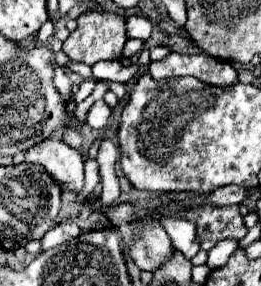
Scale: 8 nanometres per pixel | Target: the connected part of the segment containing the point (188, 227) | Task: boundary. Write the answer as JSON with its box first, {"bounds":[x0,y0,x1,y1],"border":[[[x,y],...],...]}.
{"bounds":[163,217,199,259],"border":[[[167,217],[167,221],[163,221],[163,229],[171,237],[175,249],[181,251],[187,259],[193,259],[197,255],[199,239],[197,239],[195,223],[189,223],[189,221],[177,219],[177,217]]]}

